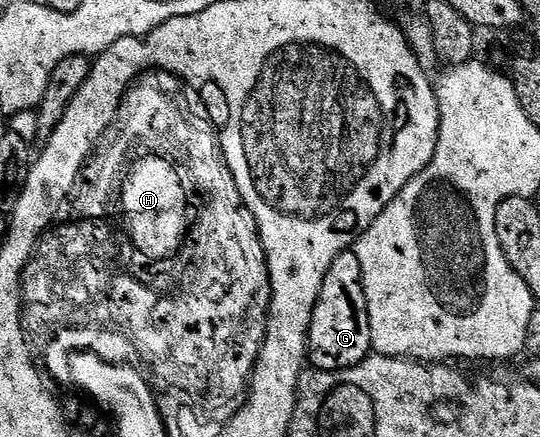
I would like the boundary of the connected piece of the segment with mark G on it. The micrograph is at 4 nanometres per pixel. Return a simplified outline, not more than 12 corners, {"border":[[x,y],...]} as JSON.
{"border":[[342,251],[318,288],[309,347],[323,371],[372,354],[361,261]]}

